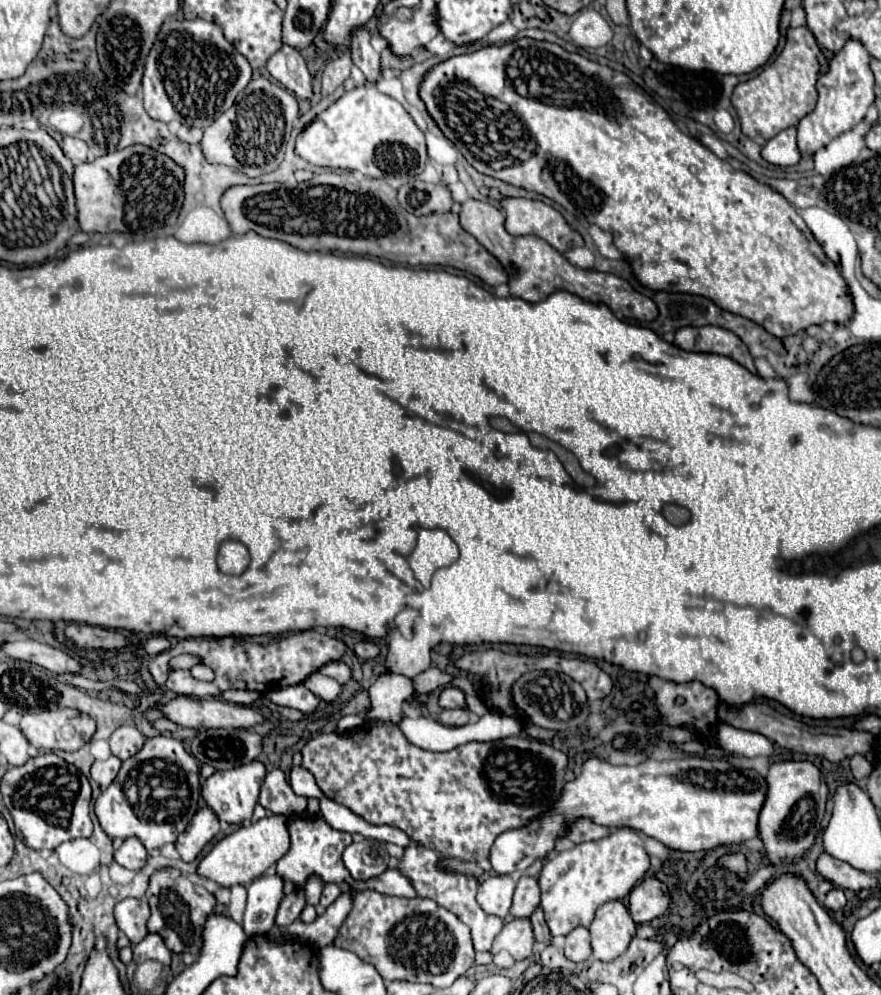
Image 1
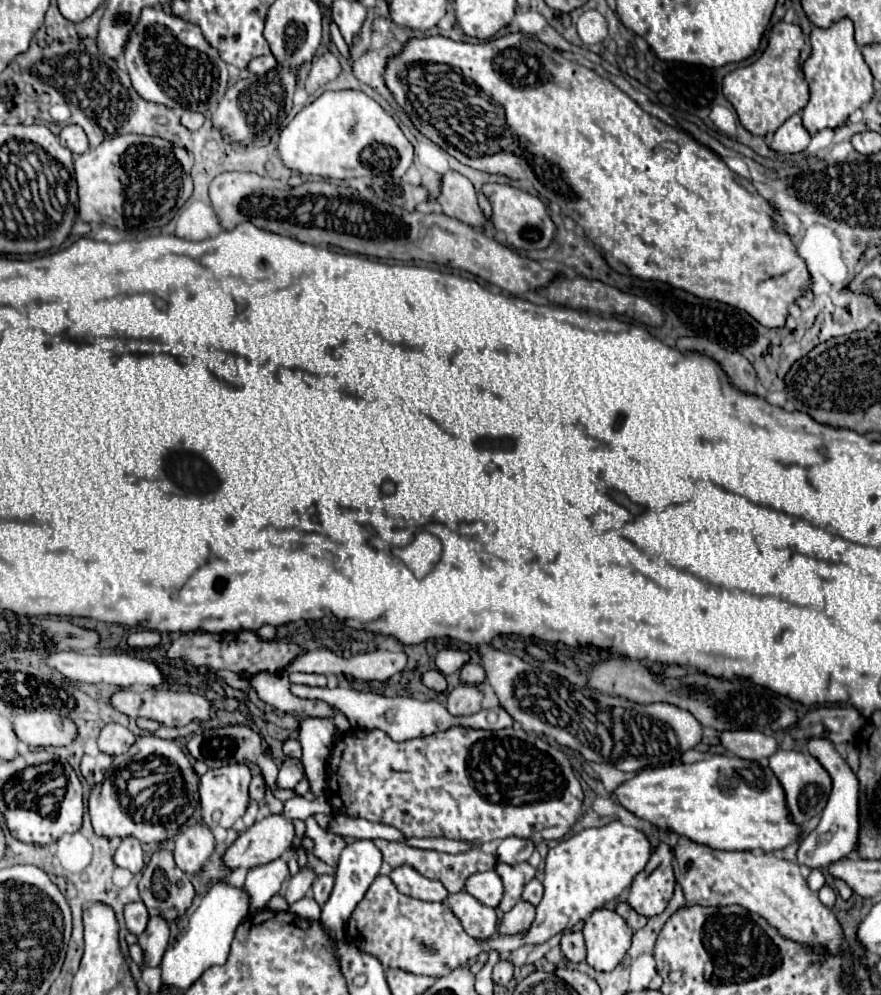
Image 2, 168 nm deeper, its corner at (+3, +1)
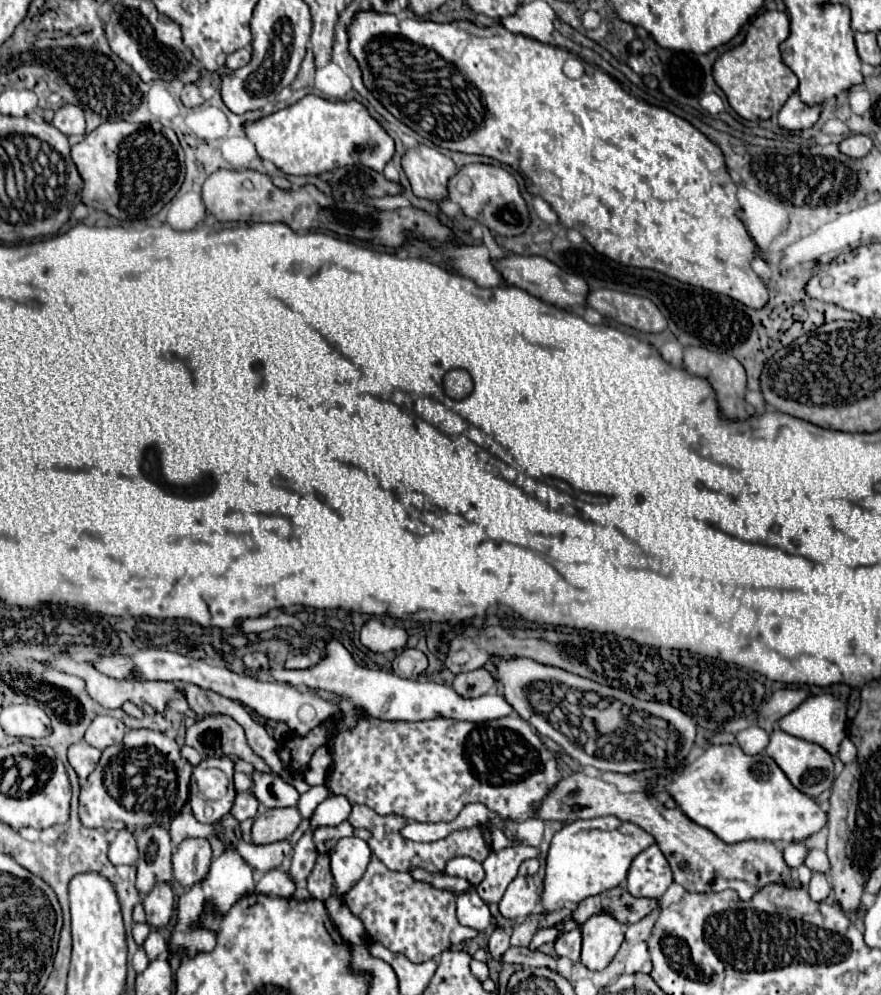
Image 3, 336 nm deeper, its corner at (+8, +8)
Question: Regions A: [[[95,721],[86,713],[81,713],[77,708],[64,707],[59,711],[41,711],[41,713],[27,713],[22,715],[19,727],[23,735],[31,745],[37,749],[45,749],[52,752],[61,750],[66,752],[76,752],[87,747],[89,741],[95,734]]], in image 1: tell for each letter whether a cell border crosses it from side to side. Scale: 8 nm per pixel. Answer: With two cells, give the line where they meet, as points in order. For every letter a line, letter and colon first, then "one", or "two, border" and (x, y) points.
A: one

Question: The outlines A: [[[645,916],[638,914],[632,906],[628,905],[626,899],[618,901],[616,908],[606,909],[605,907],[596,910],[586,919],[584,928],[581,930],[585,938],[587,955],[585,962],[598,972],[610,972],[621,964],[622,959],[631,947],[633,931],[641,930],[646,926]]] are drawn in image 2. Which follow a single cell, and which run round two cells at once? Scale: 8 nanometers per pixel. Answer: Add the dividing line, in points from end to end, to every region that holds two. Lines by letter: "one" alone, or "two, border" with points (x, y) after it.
A: two, border (615, 909), (623, 920), (632, 931)

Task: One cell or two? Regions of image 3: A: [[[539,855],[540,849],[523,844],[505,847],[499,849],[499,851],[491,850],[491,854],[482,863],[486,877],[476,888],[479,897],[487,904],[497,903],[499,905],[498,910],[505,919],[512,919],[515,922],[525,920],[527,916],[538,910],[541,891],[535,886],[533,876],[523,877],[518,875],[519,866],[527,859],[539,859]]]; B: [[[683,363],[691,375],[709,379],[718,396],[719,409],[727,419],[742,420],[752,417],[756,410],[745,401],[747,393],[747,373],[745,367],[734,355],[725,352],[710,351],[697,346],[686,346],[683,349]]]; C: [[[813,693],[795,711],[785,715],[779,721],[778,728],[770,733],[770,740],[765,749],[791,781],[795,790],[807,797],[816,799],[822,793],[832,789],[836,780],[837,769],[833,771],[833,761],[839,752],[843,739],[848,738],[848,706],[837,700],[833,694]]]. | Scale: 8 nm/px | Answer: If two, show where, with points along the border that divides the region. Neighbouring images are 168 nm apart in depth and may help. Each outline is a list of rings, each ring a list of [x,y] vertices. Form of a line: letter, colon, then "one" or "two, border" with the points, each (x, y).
A: two, border (518, 875), (506, 887), (498, 904)
B: one
C: two, border (778, 728), (780, 727), (786, 732), (805, 740), (815, 742), (834, 757)

